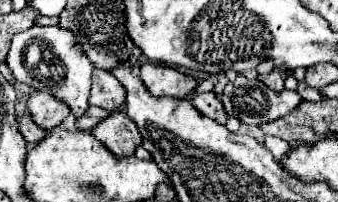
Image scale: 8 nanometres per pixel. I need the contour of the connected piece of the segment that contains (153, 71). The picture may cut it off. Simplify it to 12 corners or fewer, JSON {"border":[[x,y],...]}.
{"border":[[154,63],[140,77],[154,97],[186,99],[196,77]]}

